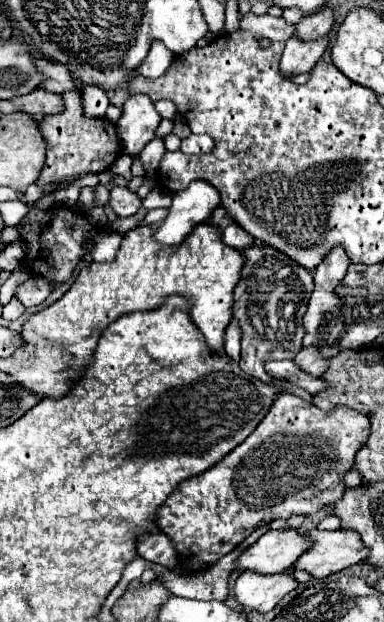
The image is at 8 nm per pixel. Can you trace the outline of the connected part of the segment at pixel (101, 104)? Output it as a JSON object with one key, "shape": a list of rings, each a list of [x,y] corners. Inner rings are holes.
{"shape":[[[87,86],[81,92],[81,98],[83,98],[85,116],[89,116],[89,118],[103,118],[105,116],[105,110],[109,106],[105,90],[101,90],[99,86]]]}

